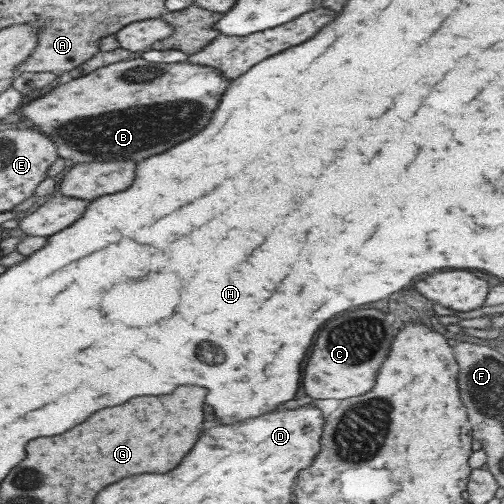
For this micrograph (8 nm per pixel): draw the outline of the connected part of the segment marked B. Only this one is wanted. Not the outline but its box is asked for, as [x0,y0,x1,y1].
[15,57,229,164]

